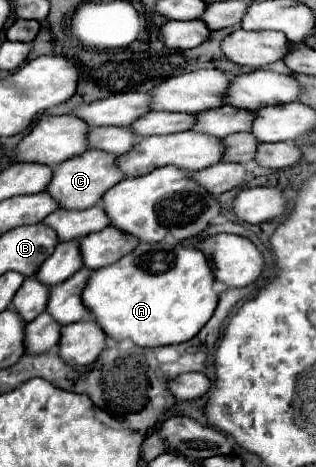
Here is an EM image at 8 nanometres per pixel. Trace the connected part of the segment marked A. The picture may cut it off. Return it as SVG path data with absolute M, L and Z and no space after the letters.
M140 244L118 262L92 272L82 300L110 338L130 338L136 346L170 346L188 342L202 330L214 314L218 294L214 292L214 272L200 250L182 244Z

